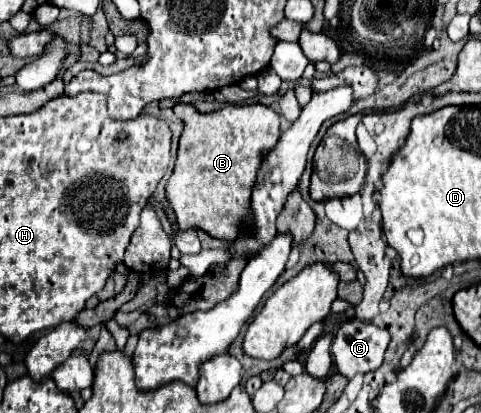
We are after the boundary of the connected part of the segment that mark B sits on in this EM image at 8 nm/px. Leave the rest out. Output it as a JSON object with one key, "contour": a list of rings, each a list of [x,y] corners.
{"contour":[[[179,102],[173,106],[173,110],[175,110],[175,116],[183,120],[185,128],[179,140],[175,170],[169,178],[165,192],[177,216],[179,230],[189,230],[189,228],[205,230],[213,238],[233,242],[241,234],[243,220],[251,218],[251,208],[249,208],[247,198],[253,192],[253,184],[257,180],[257,172],[263,164],[265,152],[269,152],[269,148],[275,148],[281,136],[279,114],[263,104],[251,104],[251,106],[231,106],[229,104],[211,114],[203,114],[195,106]]]}

